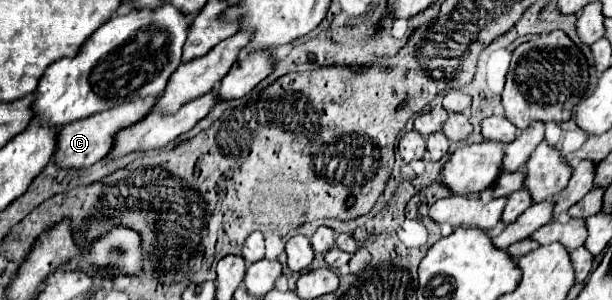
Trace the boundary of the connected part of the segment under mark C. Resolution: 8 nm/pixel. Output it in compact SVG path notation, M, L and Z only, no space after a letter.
M160 95L158 97L146 97L146 99L140 99L140 101L130 101L128 105L118 105L116 109L108 109L108 111L96 113L88 119L64 125L58 133L54 163L60 165L60 167L84 169L84 167L90 167L90 165L102 161L112 151L116 133L120 133L122 129L128 129L128 127L136 125L138 121L142 121L152 111L152 105L156 103L156 99L160 99Z

